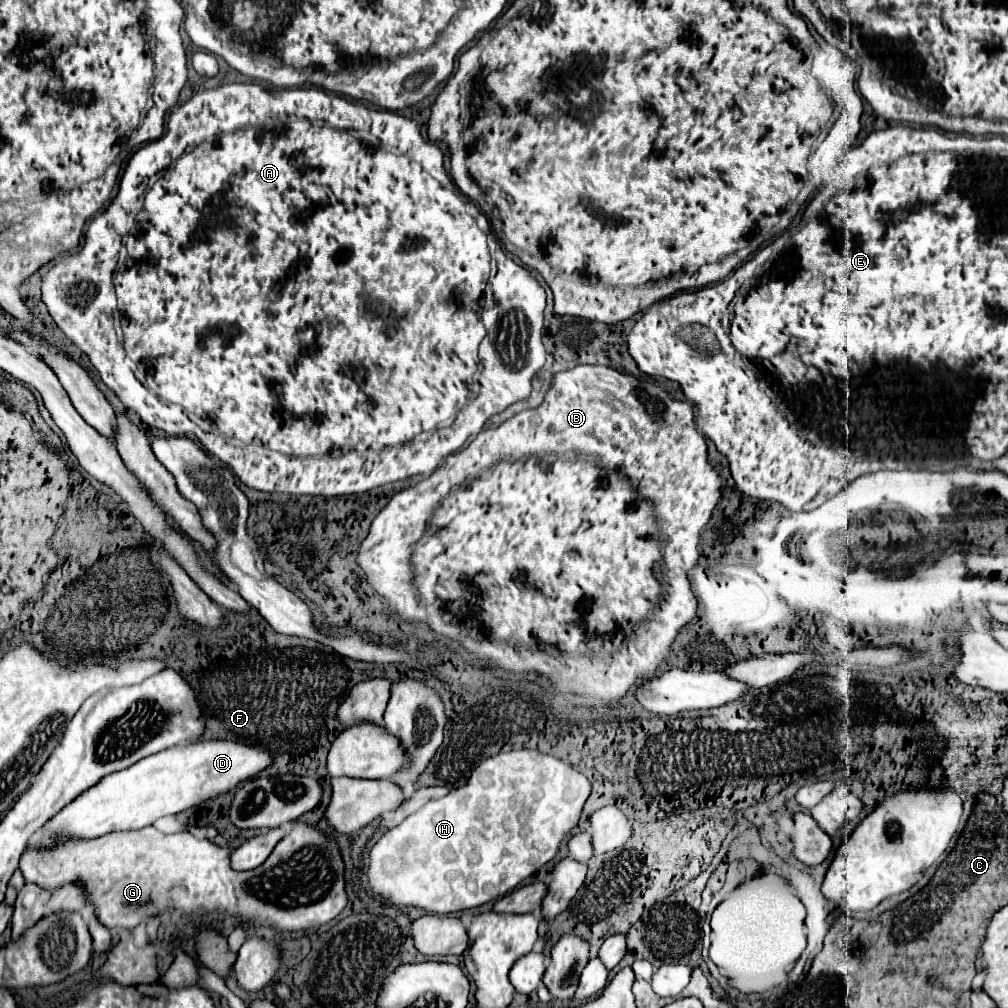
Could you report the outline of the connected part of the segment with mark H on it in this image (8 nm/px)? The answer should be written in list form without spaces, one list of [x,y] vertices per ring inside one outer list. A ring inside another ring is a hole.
[[[510,750],[510,752],[498,754],[498,756],[490,756],[484,762],[480,762],[480,766],[472,772],[472,776],[468,778],[468,782],[464,786],[452,790],[448,796],[444,796],[440,800],[432,800],[432,802],[424,804],[418,812],[408,816],[396,828],[388,830],[374,844],[374,848],[370,850],[370,868],[368,868],[370,890],[376,896],[388,900],[394,906],[398,906],[398,904],[400,906],[418,906],[418,908],[424,908],[424,910],[434,912],[434,914],[452,914],[452,912],[458,912],[458,910],[468,910],[468,908],[482,906],[490,900],[498,900],[504,894],[508,894],[510,890],[514,890],[522,880],[536,874],[544,864],[548,864],[556,856],[562,840],[572,832],[572,828],[578,826],[582,806],[588,800],[590,792],[592,792],[592,786],[590,786],[590,780],[584,774],[580,774],[576,768],[572,768],[570,764],[566,764],[566,762],[562,762],[562,760],[558,760],[550,754],[542,754],[538,750]]]

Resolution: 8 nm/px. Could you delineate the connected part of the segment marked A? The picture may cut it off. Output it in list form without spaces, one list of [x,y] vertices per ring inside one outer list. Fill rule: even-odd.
[[[234,82],[234,84],[224,84],[224,86],[218,86],[218,88],[212,88],[212,90],[202,90],[202,92],[198,92],[198,94],[194,94],[194,96],[192,96],[192,98],[190,98],[190,100],[188,100],[188,102],[186,102],[186,104],[182,104],[182,106],[178,106],[178,108],[176,108],[176,110],[174,110],[174,112],[172,112],[172,114],[170,114],[170,118],[168,118],[168,126],[166,126],[166,134],[164,134],[164,136],[162,136],[162,138],[158,138],[158,140],[154,140],[154,142],[148,142],[148,144],[144,144],[144,146],[142,146],[142,148],[140,148],[140,150],[138,150],[138,152],[136,152],[136,154],[134,154],[134,156],[132,156],[132,158],[130,158],[130,162],[128,162],[128,166],[126,166],[126,170],[124,170],[124,176],[122,176],[122,180],[120,180],[120,190],[118,190],[118,194],[116,194],[116,198],[114,198],[114,200],[112,200],[112,204],[110,204],[110,206],[108,206],[108,208],[106,208],[106,210],[104,210],[104,212],[100,212],[100,214],[96,214],[96,216],[94,216],[94,218],[92,218],[92,222],[90,222],[90,224],[88,224],[88,230],[86,230],[86,242],[84,242],[84,246],[82,246],[82,250],[80,250],[80,252],[78,252],[78,254],[66,254],[66,256],[60,256],[60,258],[56,258],[56,260],[52,260],[52,262],[50,262],[50,264],[48,264],[48,270],[46,270],[46,274],[44,274],[44,280],[42,280],[42,300],[44,300],[44,304],[46,304],[46,308],[48,308],[48,312],[50,312],[50,316],[52,316],[52,318],[54,318],[54,322],[56,322],[56,324],[58,324],[58,328],[60,328],[60,330],[62,330],[62,332],[64,332],[64,334],[66,334],[66,336],[68,336],[68,338],[70,338],[70,340],[72,340],[72,342],[74,342],[74,344],[76,344],[76,346],[78,346],[78,348],[80,348],[80,350],[82,350],[82,352],[84,352],[84,354],[86,354],[86,356],[88,356],[88,358],[90,358],[90,362],[92,362],[92,364],[94,364],[94,368],[96,368],[96,370],[98,370],[98,372],[100,372],[100,378],[102,378],[102,382],[104,382],[104,384],[106,384],[106,386],[108,386],[108,388],[112,388],[112,390],[114,390],[114,392],[116,392],[116,396],[118,396],[118,398],[120,398],[120,400],[122,400],[122,402],[124,402],[124,404],[126,404],[126,406],[128,406],[128,408],[132,408],[132,410],[134,410],[134,412],[136,412],[136,414],[138,414],[138,416],[140,416],[140,418],[142,418],[142,422],[144,422],[144,424],[146,424],[146,426],[150,426],[150,428],[158,428],[158,430],[164,430],[164,432],[166,432],[166,434],[168,434],[168,436],[188,436],[188,438],[192,438],[192,440],[194,440],[194,438],[196,438],[196,440],[198,440],[198,442],[200,442],[200,446],[202,446],[202,448],[204,448],[204,450],[206,450],[206,452],[208,452],[208,454],[214,454],[214,456],[218,456],[218,458],[220,458],[220,460],[222,460],[222,462],[224,462],[224,464],[228,464],[228,466],[230,466],[230,468],[232,468],[232,470],[234,470],[234,474],[236,474],[236,476],[238,476],[238,478],[240,478],[240,482],[242,482],[242,484],[244,484],[244,486],[248,486],[248,488],[254,488],[254,490],[262,490],[262,492],[284,492],[284,494],[314,494],[314,496],[318,496],[318,494],[322,494],[322,496],[342,496],[342,494],[356,494],[356,492],[366,492],[366,490],[372,490],[372,488],[376,488],[376,486],[382,486],[382,484],[388,484],[388,482],[396,482],[396,481],[399,481],[399,480],[404,480],[404,479],[406,479],[406,478],[409,478],[409,477],[411,477],[411,476],[416,476],[416,484],[417,484],[417,483],[418,483],[418,482],[420,482],[420,481],[421,481],[421,480],[423,480],[423,479],[425,479],[425,478],[426,478],[426,477],[427,477],[427,478],[428,478],[428,477],[429,477],[429,476],[430,476],[430,475],[431,475],[431,474],[432,474],[432,473],[433,473],[433,472],[434,472],[434,470],[436,470],[436,468],[439,468],[439,467],[440,467],[440,464],[444,464],[444,460],[446,460],[446,456],[449,456],[449,455],[450,455],[450,454],[456,454],[456,452],[460,452],[460,450],[464,450],[464,448],[466,448],[466,446],[468,446],[468,444],[470,444],[470,442],[473,442],[473,441],[474,441],[474,440],[475,440],[475,439],[476,439],[476,437],[477,437],[477,436],[478,436],[478,434],[479,434],[479,433],[480,433],[480,432],[482,432],[482,431],[484,431],[484,430],[490,430],[490,428],[498,428],[498,426],[500,426],[500,424],[503,424],[503,423],[504,423],[504,422],[505,422],[505,421],[506,421],[506,420],[508,420],[508,418],[512,418],[512,416],[516,416],[516,414],[520,414],[520,412],[524,412],[524,410],[534,410],[534,408],[538,408],[538,406],[540,406],[540,404],[542,404],[542,402],[544,402],[544,398],[545,398],[545,395],[546,395],[546,393],[547,393],[547,392],[548,392],[548,390],[549,390],[549,389],[550,389],[550,387],[551,387],[551,384],[552,384],[552,380],[553,380],[553,376],[552,376],[552,378],[550,378],[550,370],[544,370],[544,366],[546,366],[546,350],[544,350],[544,347],[545,347],[545,346],[544,346],[544,344],[542,344],[542,312],[544,312],[544,306],[546,306],[546,294],[544,294],[544,288],[542,288],[542,286],[540,286],[540,284],[538,284],[538,282],[536,282],[536,278],[534,278],[534,276],[532,276],[532,274],[530,274],[530,272],[528,272],[528,270],[526,270],[526,268],[522,268],[522,266],[518,266],[518,264],[516,264],[516,262],[514,262],[514,260],[512,260],[512,258],[508,258],[508,256],[506,256],[506,254],[504,254],[504,250],[502,250],[502,248],[500,248],[500,244],[498,244],[498,240],[496,240],[496,236],[494,236],[494,234],[492,234],[492,230],[490,230],[490,224],[488,224],[488,220],[487,220],[487,219],[486,219],[486,217],[485,217],[485,215],[484,215],[484,214],[482,214],[482,213],[481,213],[481,212],[480,212],[480,210],[479,210],[479,208],[476,208],[476,206],[474,206],[474,204],[472,204],[472,202],[470,202],[470,200],[469,200],[469,198],[467,198],[467,197],[466,197],[466,196],[465,196],[465,195],[462,195],[462,196],[460,196],[460,194],[458,194],[458,193],[459,193],[459,190],[458,190],[458,189],[457,189],[457,187],[456,187],[456,185],[455,185],[455,184],[454,184],[454,182],[453,182],[453,181],[452,181],[452,179],[451,179],[451,178],[450,178],[450,176],[448,176],[448,174],[446,174],[446,170],[444,170],[444,154],[442,154],[442,150],[440,150],[440,148],[438,148],[438,146],[436,146],[436,144],[434,144],[434,142],[424,142],[424,138],[422,138],[422,136],[420,136],[420,130],[418,130],[418,126],[416,126],[416,122],[414,122],[414,120],[410,120],[410,118],[404,118],[404,116],[400,116],[400,114],[396,114],[396,112],[390,112],[390,110],[372,110],[372,108],[368,108],[368,106],[364,106],[364,104],[358,104],[358,102],[348,102],[348,100],[346,100],[346,98],[342,98],[342,96],[336,96],[336,94],[326,94],[326,92],[324,92],[324,90],[320,90],[320,88],[306,88],[306,86],[304,86],[304,88],[282,88],[282,90],[278,90],[278,88],[268,88],[268,86],[262,86],[262,84],[242,84],[242,82]],[[162,170],[166,170],[166,172],[164,172],[164,174],[162,174],[162,176],[160,176],[160,178],[158,178],[158,180],[156,180],[156,184],[154,184],[154,186],[152,186],[152,188],[150,188],[150,192],[148,192],[148,194],[146,194],[146,196],[144,196],[144,204],[142,204],[142,194],[144,194],[144,192],[146,192],[146,186],[148,186],[148,180],[150,180],[150,176],[154,176],[154,174],[156,174],[156,172],[160,172],[160,171],[162,171]],[[126,235],[128,235],[128,244],[126,244],[126,246],[128,246],[128,256],[126,256],[126,260],[124,260],[124,264],[122,264],[122,266],[120,266],[120,268],[118,268],[118,274],[116,274],[116,286],[114,286],[114,272],[116,272],[116,269],[117,269],[117,264],[118,264],[118,252],[120,252],[120,248],[121,248],[121,247],[122,247],[122,245],[123,245],[123,238],[124,238],[124,236],[126,236]],[[122,310],[126,310],[126,312],[128,312],[128,314],[124,314],[124,316],[128,316],[128,318],[126,318],[126,326],[122,326],[122,330],[121,330],[121,319],[122,319],[122,317],[121,317],[121,314],[120,314],[120,312],[122,312]],[[124,330],[126,330],[126,332],[132,332],[132,330],[134,330],[134,338],[136,338],[136,340],[138,340],[138,342],[134,342],[134,354],[136,354],[136,360],[138,360],[138,361],[127,361],[127,359],[126,359],[126,356],[128,356],[128,354],[122,354],[122,348],[124,348],[124,339],[123,339],[123,338],[122,338],[122,332],[124,332]],[[526,400],[534,400],[534,408],[524,408],[524,406],[522,406],[522,404],[524,404],[524,402],[526,402]]]

